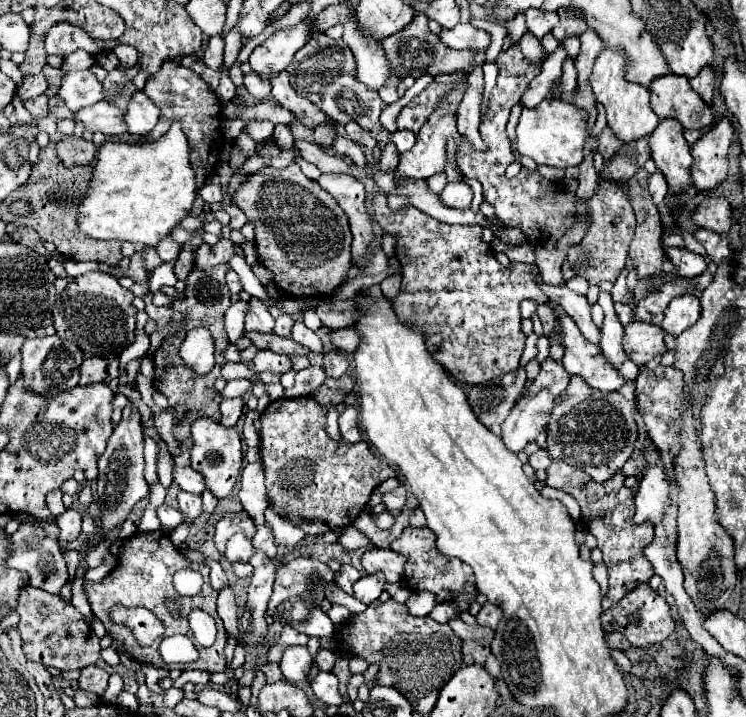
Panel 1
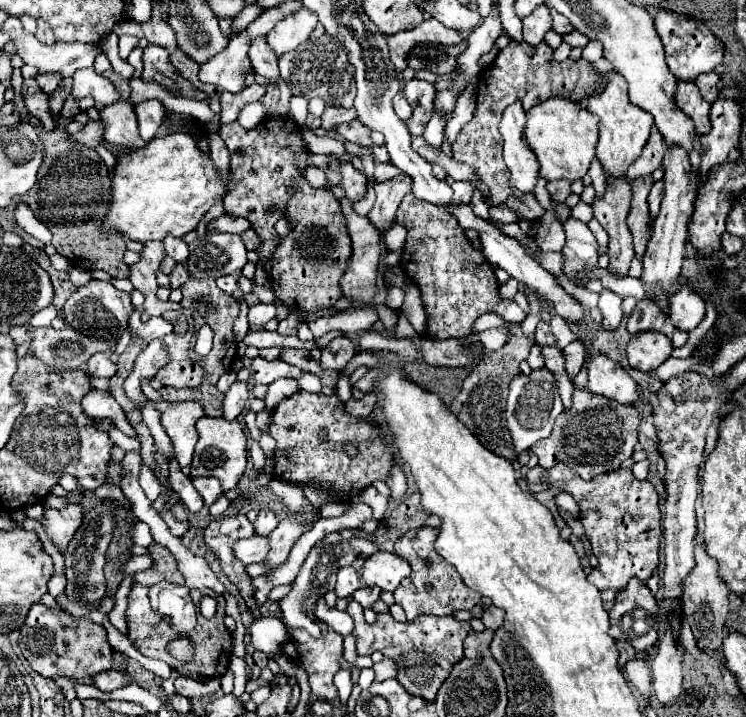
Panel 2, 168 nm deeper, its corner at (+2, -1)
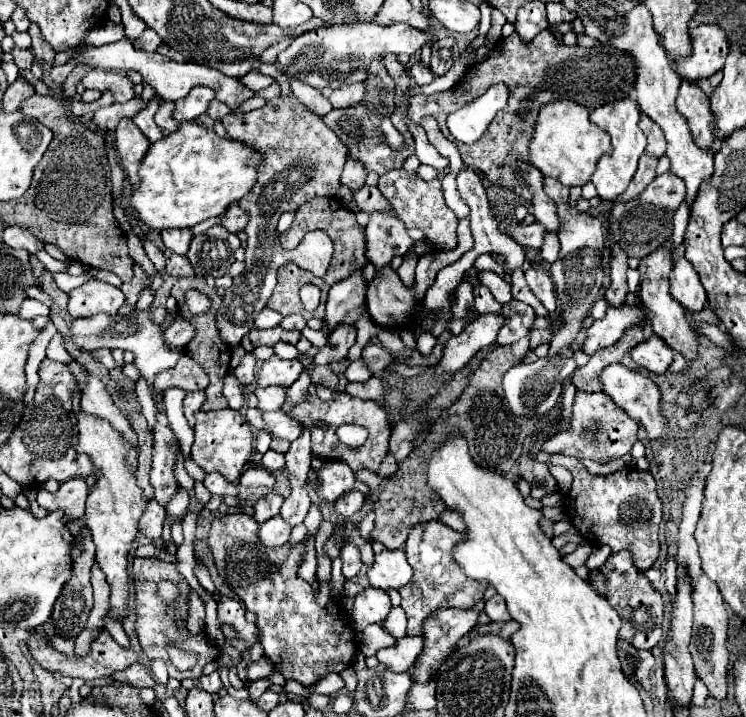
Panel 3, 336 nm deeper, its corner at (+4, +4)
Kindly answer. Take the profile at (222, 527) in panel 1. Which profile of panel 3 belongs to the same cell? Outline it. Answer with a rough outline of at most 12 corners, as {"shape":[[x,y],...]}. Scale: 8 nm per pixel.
{"shape":[[213,520],[219,576],[257,614],[263,656],[315,684],[357,652],[333,584],[297,576],[307,538],[263,548]]}

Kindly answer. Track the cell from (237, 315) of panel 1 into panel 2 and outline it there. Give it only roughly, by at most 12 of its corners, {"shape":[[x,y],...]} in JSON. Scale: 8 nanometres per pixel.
{"shape":[[265,303],[249,307],[249,325],[275,319],[275,307]]}

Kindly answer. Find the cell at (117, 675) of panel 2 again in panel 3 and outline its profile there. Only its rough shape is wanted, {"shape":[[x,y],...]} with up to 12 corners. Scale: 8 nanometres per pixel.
{"shape":[[133,664],[113,678],[135,688],[155,688],[153,674]]}

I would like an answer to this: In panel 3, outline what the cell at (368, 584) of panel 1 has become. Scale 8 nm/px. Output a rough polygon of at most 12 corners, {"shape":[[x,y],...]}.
{"shape":[[367,588],[355,596],[351,624],[357,632],[379,624],[391,610],[387,592]]}

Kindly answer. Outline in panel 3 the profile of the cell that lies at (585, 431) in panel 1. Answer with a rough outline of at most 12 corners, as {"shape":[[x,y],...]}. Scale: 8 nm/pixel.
{"shape":[[577,392],[571,428],[549,454],[609,462],[629,454],[637,422],[605,392]]}

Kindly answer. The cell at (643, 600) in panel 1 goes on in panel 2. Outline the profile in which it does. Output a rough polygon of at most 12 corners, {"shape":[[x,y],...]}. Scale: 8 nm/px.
{"shape":[[631,579],[609,611],[609,635],[645,651],[659,639],[659,605]]}

